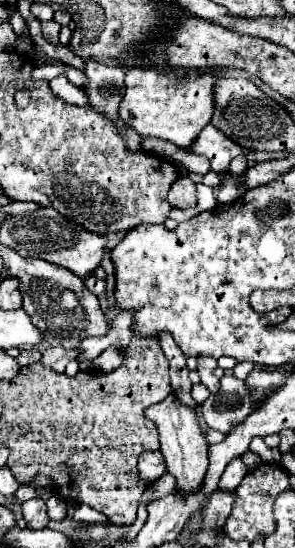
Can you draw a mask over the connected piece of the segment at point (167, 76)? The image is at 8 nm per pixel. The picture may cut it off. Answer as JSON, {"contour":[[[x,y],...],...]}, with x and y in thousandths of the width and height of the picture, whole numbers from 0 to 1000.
{"contour":[[[434,124],[427,131],[427,150],[420,150],[420,161],[427,161],[427,172],[407,186],[407,215],[427,219],[475,248],[529,248],[529,252],[549,252],[549,255],[569,255],[583,263],[597,263],[603,270],[631,270],[658,259],[658,252],[671,248],[671,241],[712,223],[719,208],[725,208],[725,153],[732,146],[746,142],[746,128],[753,124],[698,124],[698,128],[651,128],[664,131],[671,139],[651,146],[637,146],[637,135],[631,131],[610,131],[603,139],[603,124],[556,124],[556,128],[481,128],[481,124]]]}

